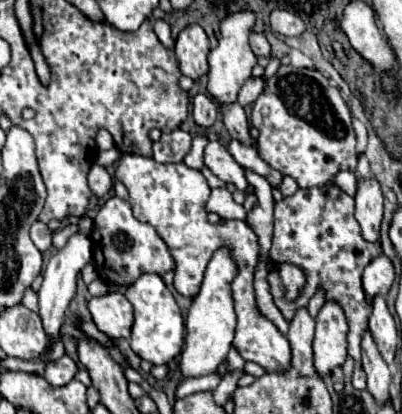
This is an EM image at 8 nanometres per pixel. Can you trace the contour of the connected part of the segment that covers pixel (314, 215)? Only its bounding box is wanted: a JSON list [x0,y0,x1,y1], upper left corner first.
[268,184,382,362]

